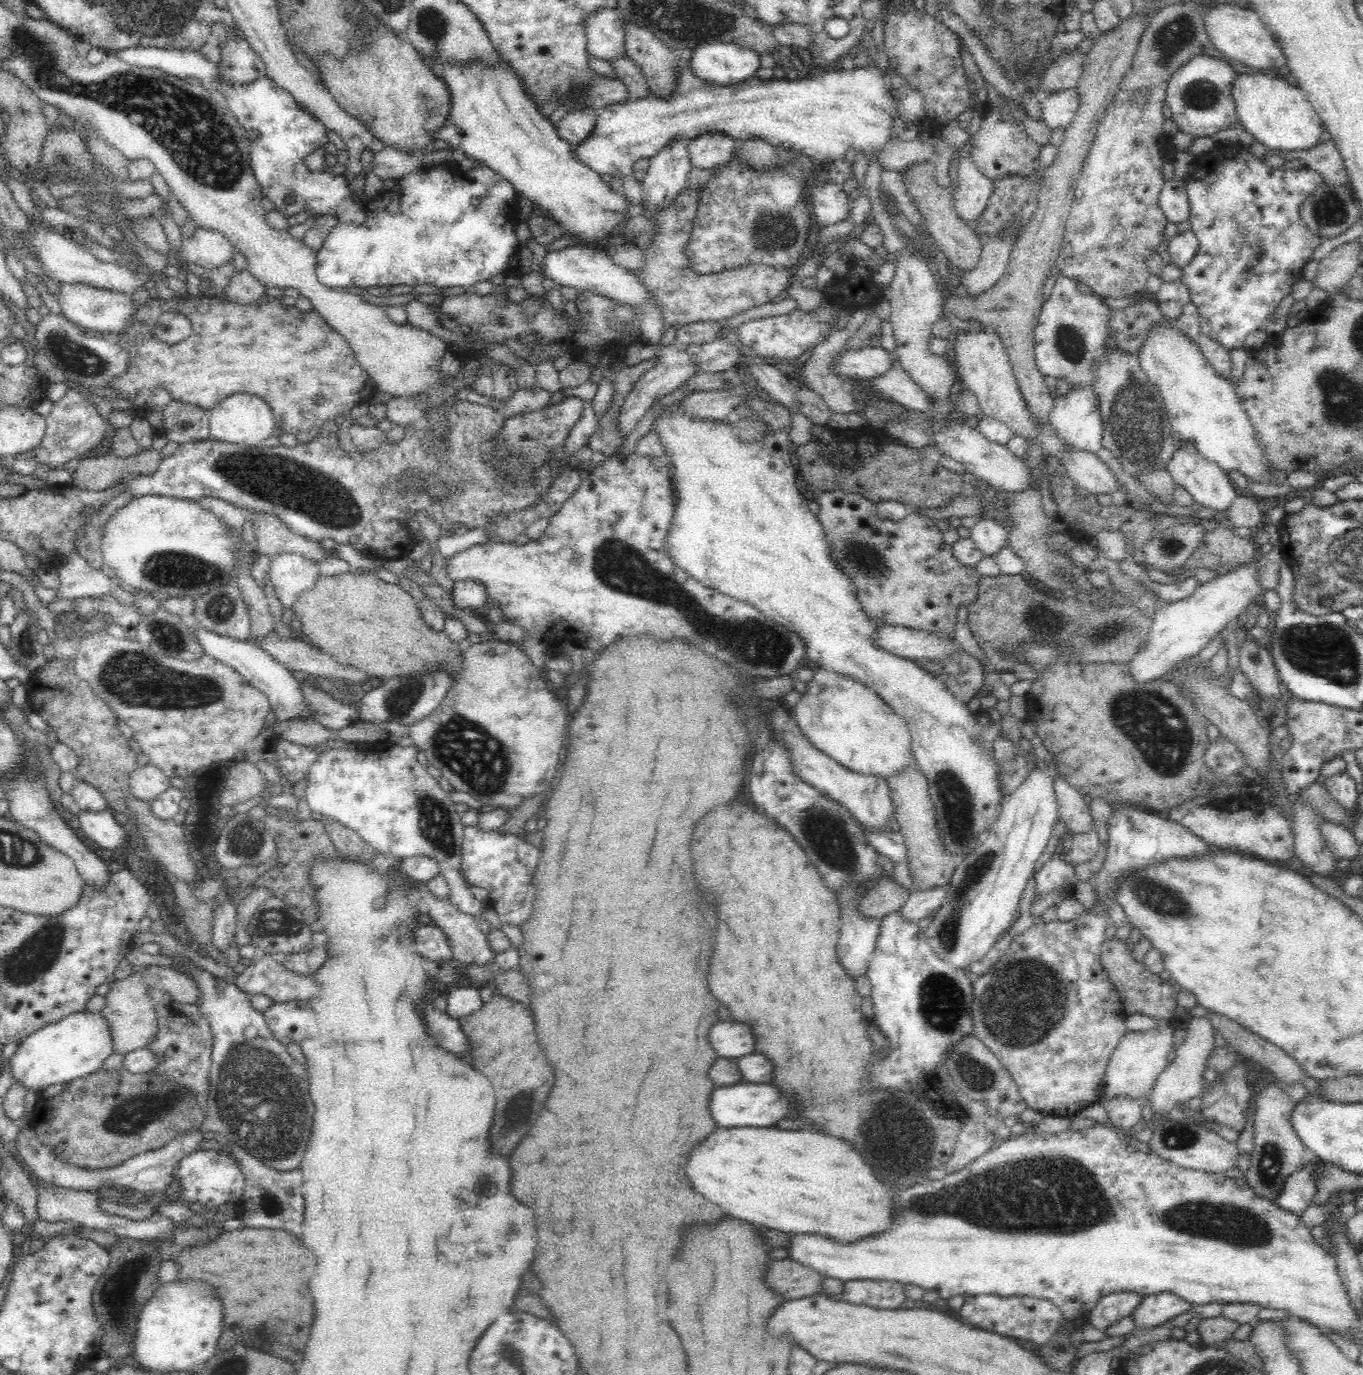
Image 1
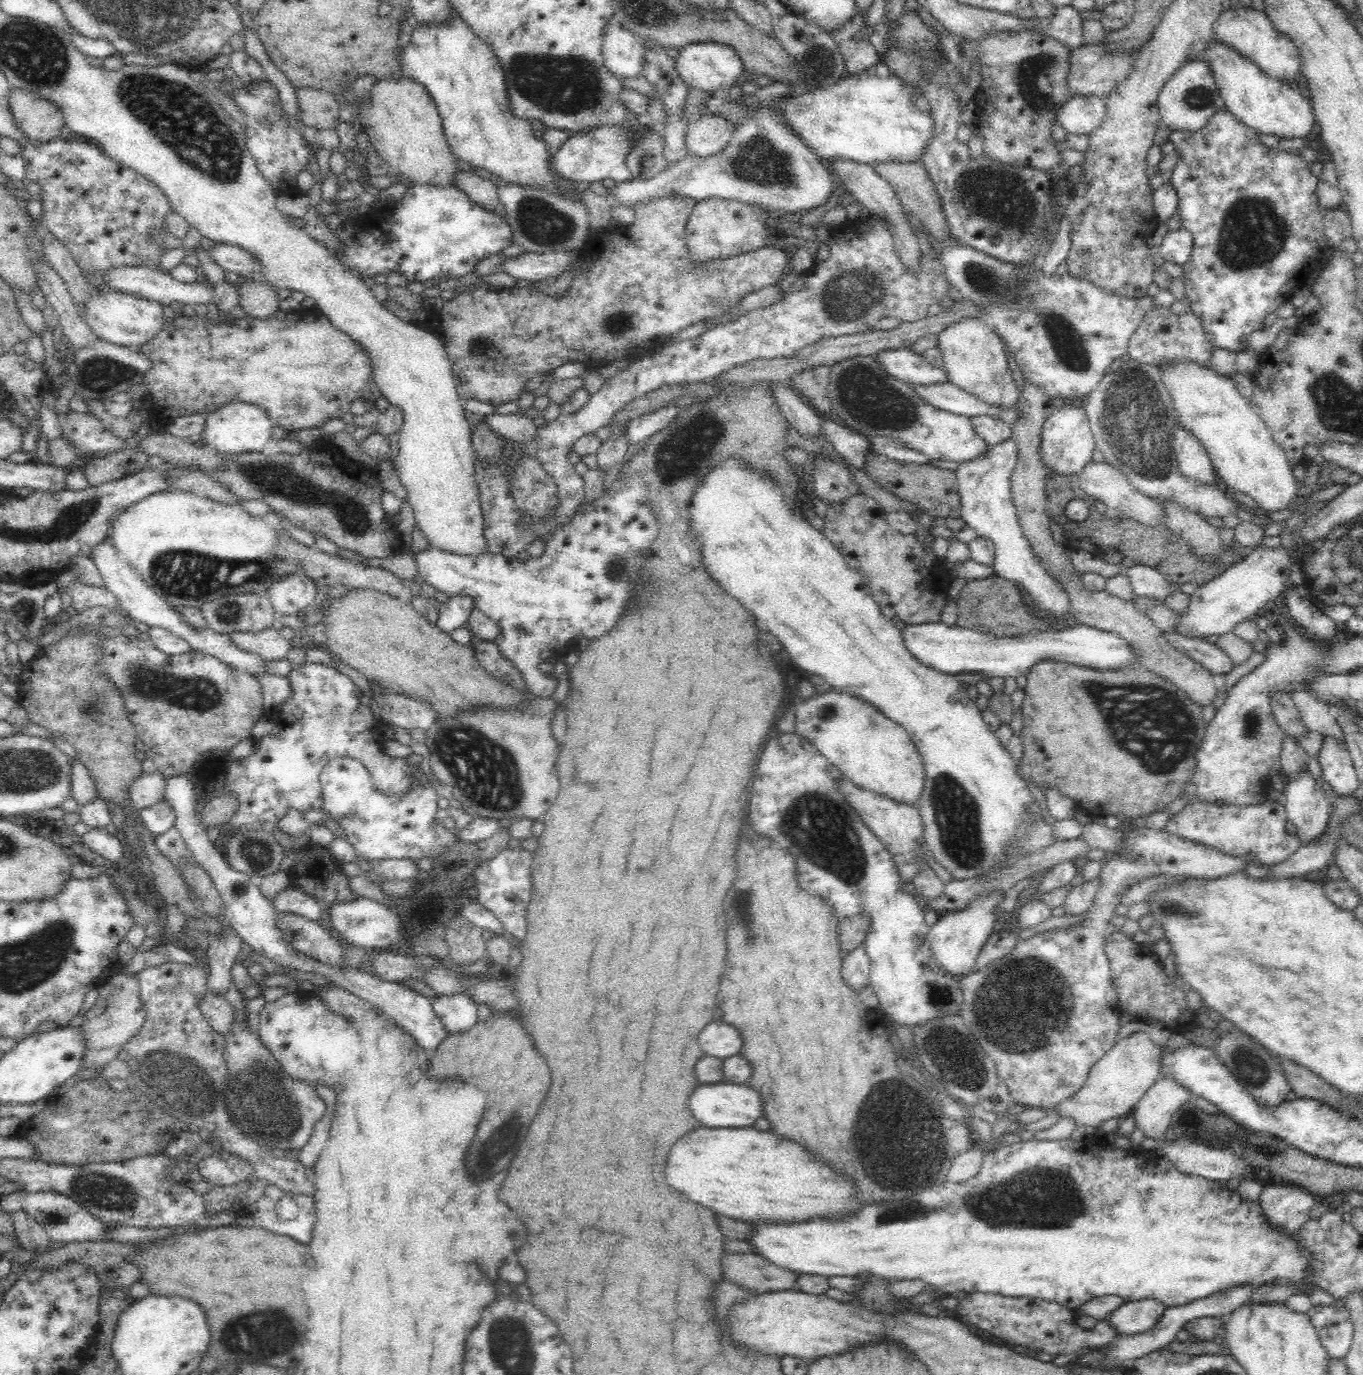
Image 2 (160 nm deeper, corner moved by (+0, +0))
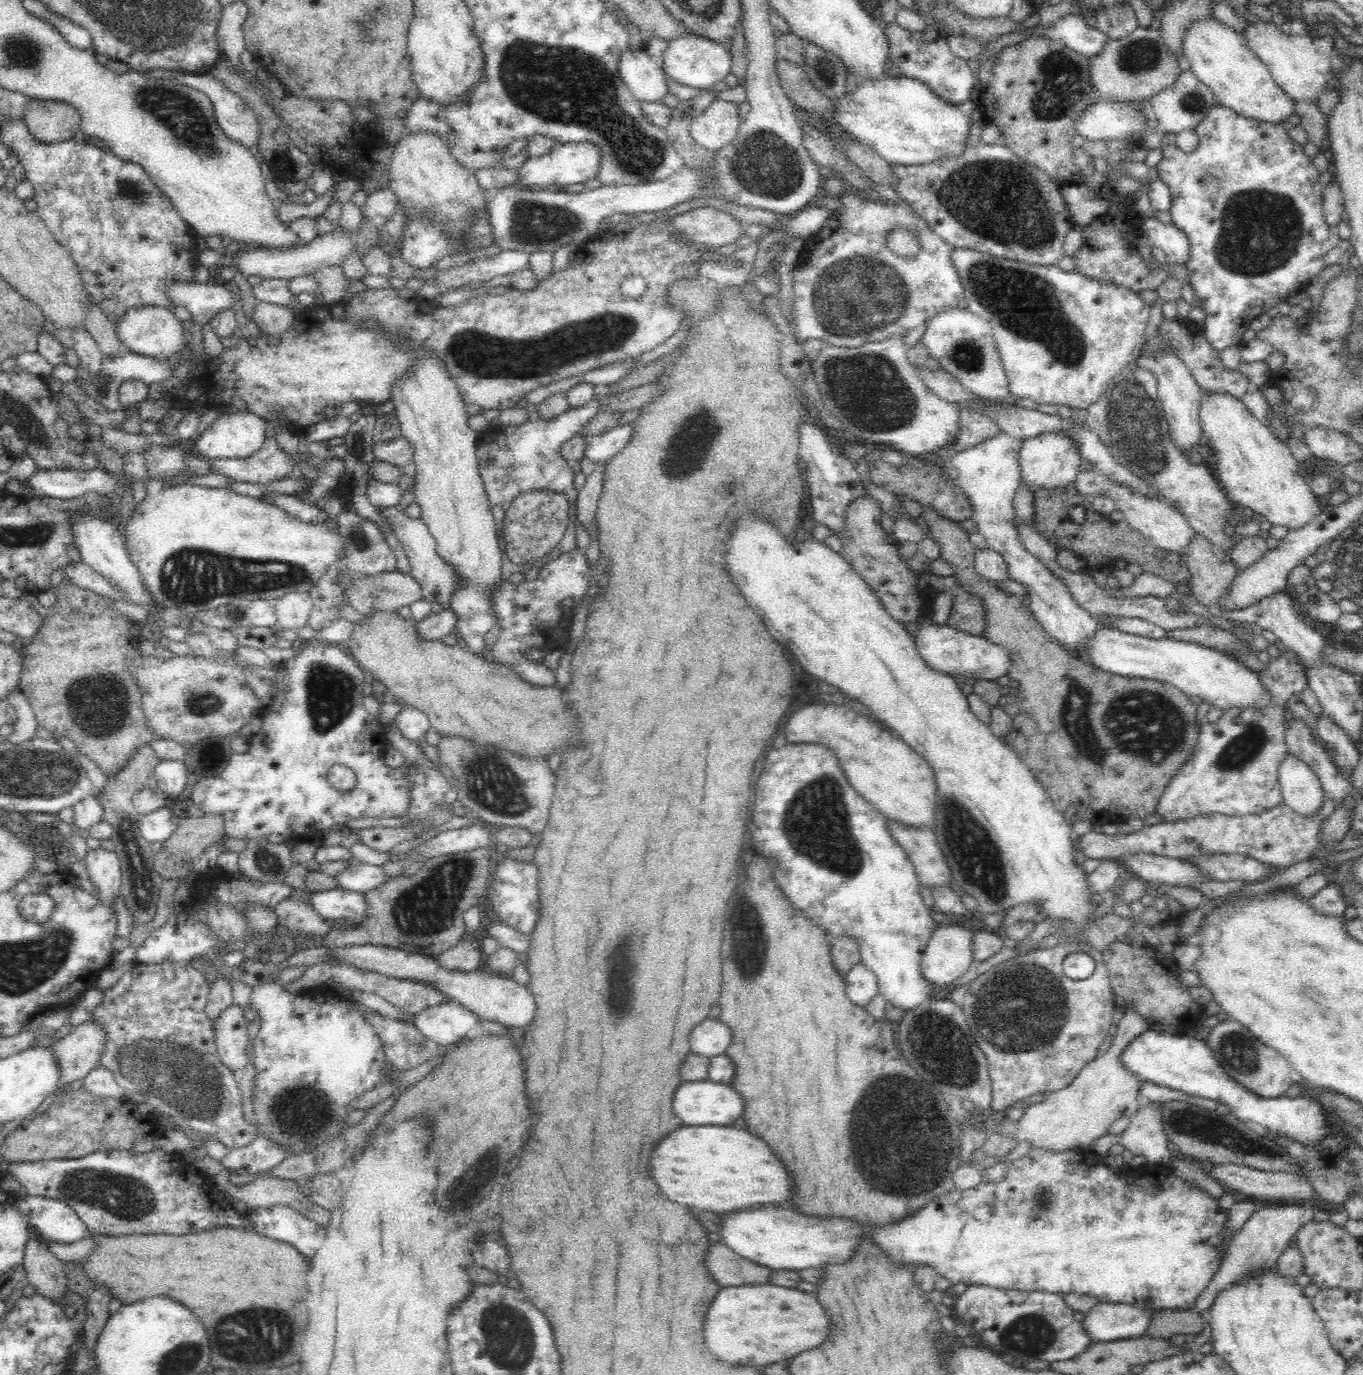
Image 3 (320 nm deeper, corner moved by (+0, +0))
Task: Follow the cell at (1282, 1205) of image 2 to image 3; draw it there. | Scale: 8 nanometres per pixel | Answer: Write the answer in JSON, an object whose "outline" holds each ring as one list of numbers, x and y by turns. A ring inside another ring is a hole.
{"outline":[[1313,1205,1262,1206,1256,1209,1242,1229,1231,1238,1223,1262,1218,1266,1209,1285,1195,1300,1194,1312,1206,1316,1218,1292,1226,1290,1228,1286,1232,1286,1248,1274,1258,1274,1262,1268,1268,1270,1277,1266,1280,1254,1293,1242,1298,1228,1313,1221,1315,1210]]}

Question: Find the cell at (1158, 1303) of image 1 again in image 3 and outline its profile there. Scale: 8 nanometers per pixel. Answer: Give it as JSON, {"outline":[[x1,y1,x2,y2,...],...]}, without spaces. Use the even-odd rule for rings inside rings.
{"outline":[[1099,1301,1080,1323,1090,1342,1110,1342,1144,1336,1151,1318,1151,1312,1131,1304]]}

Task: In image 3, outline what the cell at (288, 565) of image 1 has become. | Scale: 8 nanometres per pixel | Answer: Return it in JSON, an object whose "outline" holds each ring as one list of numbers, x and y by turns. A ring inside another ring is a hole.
{"outline":[[291,592,272,602,278,624,284,630,297,630,307,626,312,612,312,597,306,592]]}

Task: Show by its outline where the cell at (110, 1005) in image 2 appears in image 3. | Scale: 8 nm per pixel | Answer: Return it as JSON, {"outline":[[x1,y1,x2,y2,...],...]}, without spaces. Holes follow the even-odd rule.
{"outline":[[94,1021,76,1025,64,1037,54,1040,48,1047,58,1061,59,1084,80,1080,98,1067,105,1040,106,1029]]}

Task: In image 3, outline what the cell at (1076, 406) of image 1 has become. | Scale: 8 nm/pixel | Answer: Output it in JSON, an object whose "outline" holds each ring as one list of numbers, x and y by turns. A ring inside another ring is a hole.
{"outline":[[1066,431,1046,433,1022,441,1018,452,1018,465,1020,465,1020,480,1030,491,1039,488,1058,488,1072,483,1080,468,1080,455,1078,447]]}

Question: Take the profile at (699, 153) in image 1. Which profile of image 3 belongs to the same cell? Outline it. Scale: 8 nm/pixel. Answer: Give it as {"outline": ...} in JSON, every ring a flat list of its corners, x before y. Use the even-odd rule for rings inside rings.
{"outline":[[714,102,692,120,689,133,702,148,716,152,737,136,742,119,738,103]]}

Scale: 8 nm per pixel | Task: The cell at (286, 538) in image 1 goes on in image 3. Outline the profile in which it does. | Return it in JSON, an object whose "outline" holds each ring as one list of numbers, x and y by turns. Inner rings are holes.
{"outline":[[398,571,356,579,345,595,348,603,363,617,376,611,398,613,403,606,423,599,421,584,411,574]]}

